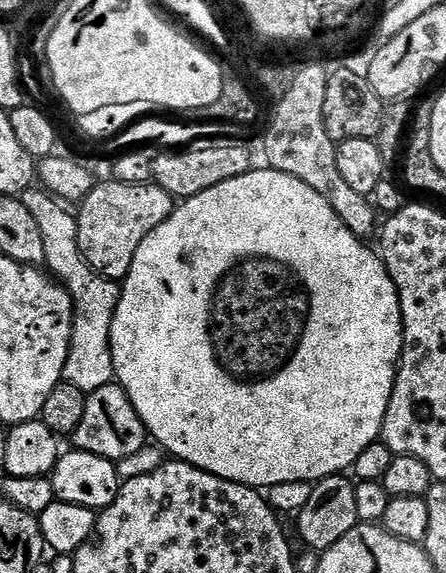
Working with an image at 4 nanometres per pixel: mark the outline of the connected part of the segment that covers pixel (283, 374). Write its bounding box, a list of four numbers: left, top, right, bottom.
[111,170,403,489]

